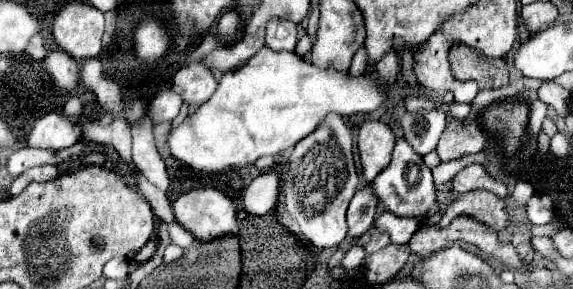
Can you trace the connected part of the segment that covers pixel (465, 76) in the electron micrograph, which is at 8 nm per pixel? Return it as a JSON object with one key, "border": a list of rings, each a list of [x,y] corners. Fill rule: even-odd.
{"border":[[[452,47],[452,73],[458,81],[474,79],[478,89],[498,89],[508,85],[508,63],[504,59],[488,59],[468,47]]]}

